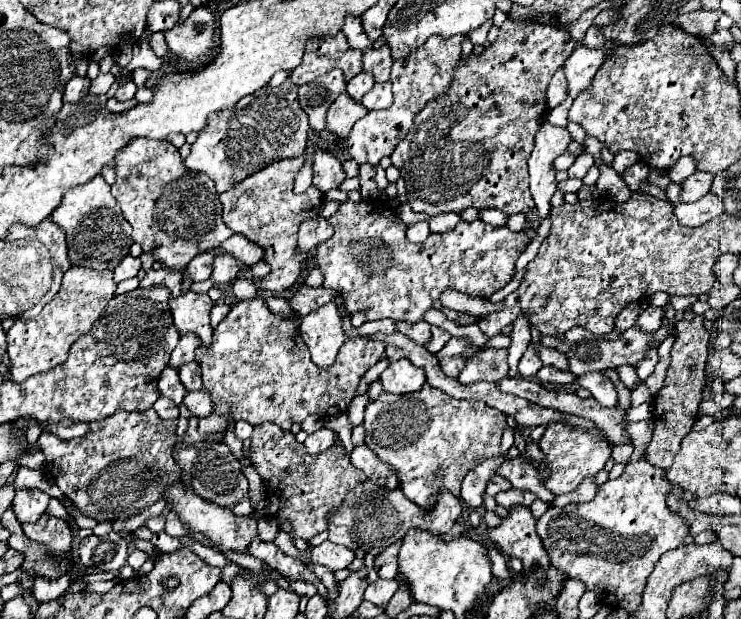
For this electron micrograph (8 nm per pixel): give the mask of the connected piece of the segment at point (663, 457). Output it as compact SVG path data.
M696 315L692 320L682 319L675 325L675 341L670 352L671 363L664 379L664 387L660 389L656 399L656 431L646 449L646 459L656 467L670 467L682 439L698 419L698 405L702 401L702 389L706 385L705 367L710 337L704 327L703 315Z

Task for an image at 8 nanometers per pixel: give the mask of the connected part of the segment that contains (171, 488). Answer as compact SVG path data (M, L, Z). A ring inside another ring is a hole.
M178 481L174 485L168 485L166 489L166 499L174 503L174 511L178 511L180 519L190 525L194 531L204 533L214 545L222 547L222 549L232 549L232 551L246 551L248 543L256 537L256 519L254 517L236 517L230 509L218 507L216 503L204 501L202 497L198 497L192 489L184 489L184 485Z

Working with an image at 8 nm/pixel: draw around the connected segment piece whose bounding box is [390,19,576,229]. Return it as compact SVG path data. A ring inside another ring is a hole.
M506 19L504 25L500 27L500 33L498 33L498 39L488 47L484 49L480 55L470 55L468 59L460 59L458 61L458 71L454 71L454 83L450 87L450 91L446 91L446 95L440 95L438 99L426 103L426 107L416 115L414 119L414 127L408 131L408 135L398 143L398 147L394 149L394 153L390 155L392 159L392 165L400 169L402 173L402 179L406 181L406 189L408 189L408 203L414 211L422 211L422 213L428 213L430 217L432 215L440 215L440 213L448 213L448 211L454 211L454 213L462 213L464 209L468 207L474 207L474 209L486 209L486 207L492 207L492 209L500 209L504 211L506 215L514 215L514 213L522 213L526 215L526 221L530 223L530 227L538 229L538 213L534 211L534 201L532 201L532 195L528 191L528 159L530 159L530 151L534 147L534 135L540 127L540 117L542 113L548 109L546 107L546 87L554 75L554 71L558 67L562 67L562 63L566 61L566 57L572 55L576 43L574 39L570 37L568 31L564 29L558 29L558 27L550 27L550 25L542 25L542 23L516 23L512 19Z

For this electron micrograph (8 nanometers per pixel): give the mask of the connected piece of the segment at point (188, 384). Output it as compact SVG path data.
M198 361L182 365L178 371L180 371L180 381L186 387L186 391L196 391L196 389L202 387L202 377L200 377Z

